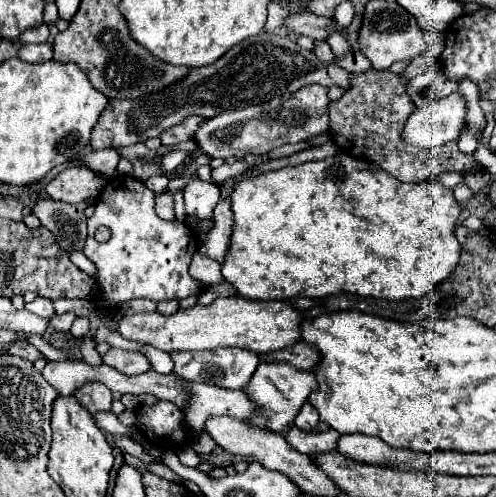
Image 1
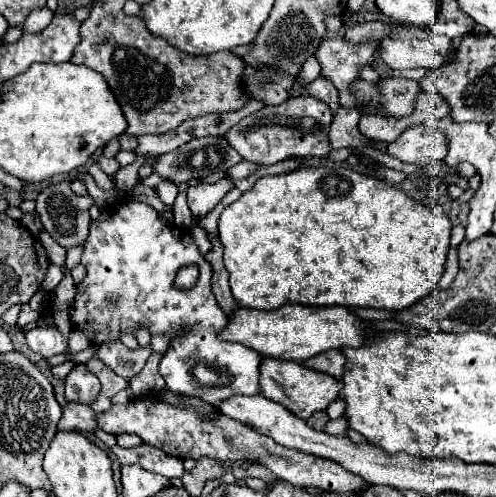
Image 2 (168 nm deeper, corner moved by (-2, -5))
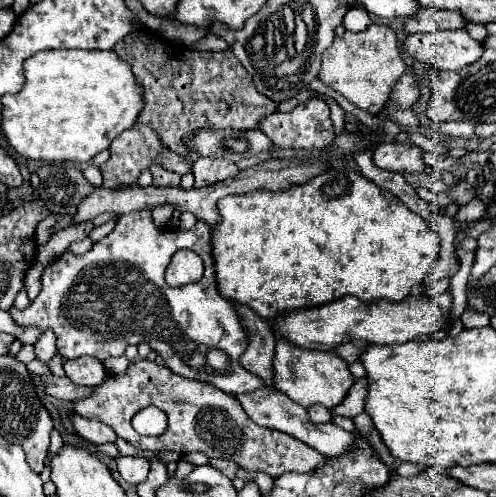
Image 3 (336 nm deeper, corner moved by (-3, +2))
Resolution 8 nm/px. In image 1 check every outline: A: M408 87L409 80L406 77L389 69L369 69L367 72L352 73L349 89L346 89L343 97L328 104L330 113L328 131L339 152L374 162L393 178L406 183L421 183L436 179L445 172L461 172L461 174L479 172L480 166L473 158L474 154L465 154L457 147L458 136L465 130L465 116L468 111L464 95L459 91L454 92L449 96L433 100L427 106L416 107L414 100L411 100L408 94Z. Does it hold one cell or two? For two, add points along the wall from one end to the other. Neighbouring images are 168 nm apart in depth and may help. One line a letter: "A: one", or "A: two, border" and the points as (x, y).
A: two, border (416, 107), (401, 129), (404, 141), (426, 148), (434, 148), (453, 139), (456, 141)

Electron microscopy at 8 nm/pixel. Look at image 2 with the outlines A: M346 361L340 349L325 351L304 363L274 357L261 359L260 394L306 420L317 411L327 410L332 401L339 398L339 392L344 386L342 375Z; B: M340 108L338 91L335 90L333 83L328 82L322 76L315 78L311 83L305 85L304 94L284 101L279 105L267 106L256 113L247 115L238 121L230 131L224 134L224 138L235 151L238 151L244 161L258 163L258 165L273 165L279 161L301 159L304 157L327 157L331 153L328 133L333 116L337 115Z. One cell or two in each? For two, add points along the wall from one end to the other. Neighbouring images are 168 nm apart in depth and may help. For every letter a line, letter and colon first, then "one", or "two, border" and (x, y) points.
A: two, border (303, 364), (322, 372), (341, 379)
B: two, border (304, 94), (306, 93), (322, 100), (334, 115)

